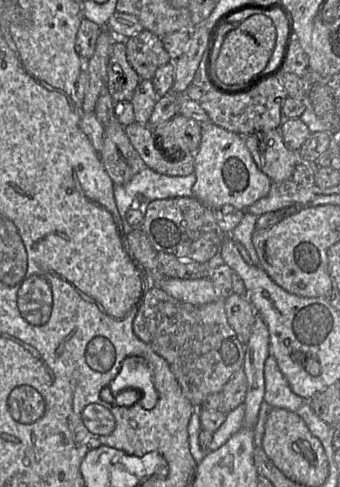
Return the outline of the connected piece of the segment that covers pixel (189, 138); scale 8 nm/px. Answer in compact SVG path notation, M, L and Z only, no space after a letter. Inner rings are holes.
M178 113L152 130L154 143L159 144L171 160L174 159L172 162L182 160L185 155L195 157L201 141L201 124L195 120Z

